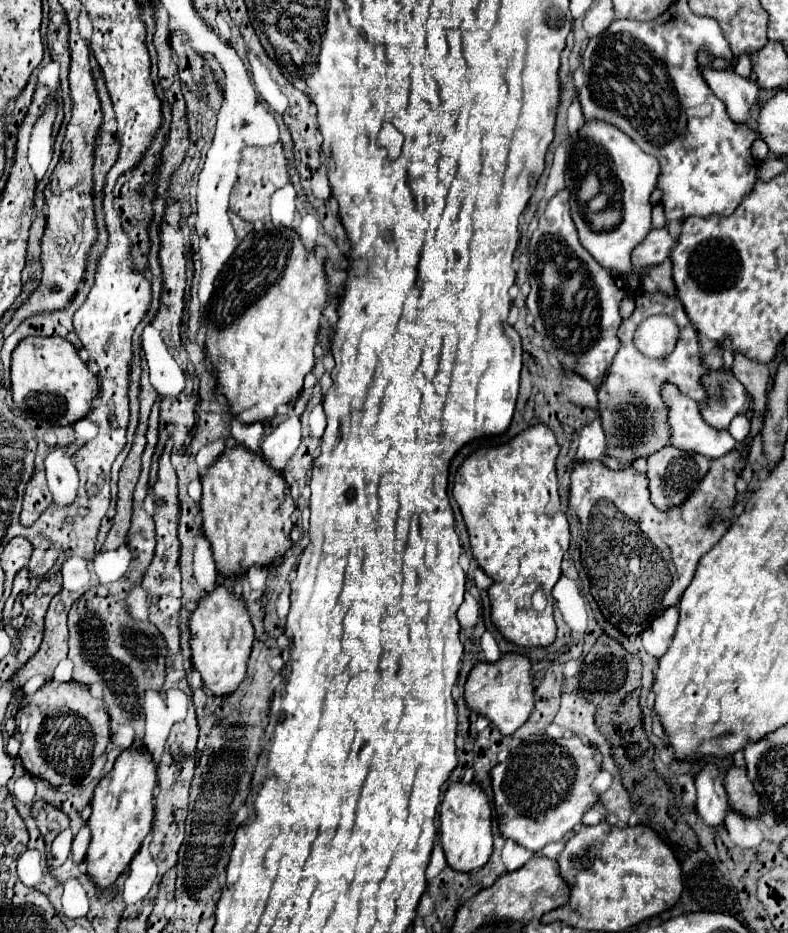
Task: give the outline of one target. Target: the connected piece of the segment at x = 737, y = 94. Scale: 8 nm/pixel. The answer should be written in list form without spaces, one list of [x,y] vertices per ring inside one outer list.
[[[705,66],[701,74],[709,88],[715,92],[715,96],[725,102],[731,120],[745,122],[751,106],[757,100],[760,89],[757,80],[743,78],[733,70],[713,70],[709,66]]]

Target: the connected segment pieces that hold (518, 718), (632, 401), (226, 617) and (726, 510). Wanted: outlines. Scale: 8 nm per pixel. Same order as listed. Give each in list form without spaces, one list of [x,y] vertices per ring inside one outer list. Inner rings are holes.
[[[505,654],[493,664],[477,662],[465,682],[467,708],[485,716],[503,736],[513,734],[527,722],[529,712],[533,710],[533,678],[529,676],[529,670],[531,662],[523,654]]]
[[[643,292],[639,300],[635,300],[635,310],[629,318],[625,318],[619,326],[619,340],[621,350],[615,354],[611,366],[607,368],[603,384],[597,388],[599,396],[599,420],[603,426],[603,432],[607,436],[607,448],[605,454],[615,460],[633,462],[637,458],[649,458],[651,454],[659,452],[663,446],[669,444],[669,422],[667,422],[667,404],[661,396],[661,388],[665,382],[675,384],[683,396],[689,396],[691,400],[703,404],[707,400],[707,390],[703,386],[703,376],[709,372],[709,368],[701,360],[699,340],[697,332],[691,326],[681,302],[673,300],[669,294]],[[653,314],[669,314],[679,324],[679,344],[675,346],[673,354],[667,356],[667,360],[655,362],[647,356],[643,356],[635,344],[633,344],[633,332],[637,330],[639,322],[653,316]]]
[[[217,586],[209,596],[203,596],[189,620],[191,628],[191,660],[195,670],[203,678],[203,686],[213,696],[229,696],[237,690],[237,686],[245,680],[247,660],[253,644],[253,626],[247,614],[243,600],[235,600],[235,596]]]
[[[733,450],[713,460],[707,476],[695,486],[687,500],[665,512],[651,504],[647,476],[633,466],[611,470],[601,462],[575,464],[569,504],[577,512],[585,538],[581,542],[581,564],[601,614],[625,636],[641,634],[657,614],[679,604],[699,558],[707,554],[731,526],[737,496],[733,464],[739,458],[741,452]]]

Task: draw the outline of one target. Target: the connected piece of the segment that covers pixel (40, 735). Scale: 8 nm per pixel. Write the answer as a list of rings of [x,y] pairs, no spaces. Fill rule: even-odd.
[[[51,680],[45,682],[19,712],[17,736],[21,742],[19,758],[29,774],[51,786],[79,784],[89,774],[93,760],[99,758],[109,744],[109,716],[105,714],[103,700],[93,698],[87,686],[77,682],[57,684]]]

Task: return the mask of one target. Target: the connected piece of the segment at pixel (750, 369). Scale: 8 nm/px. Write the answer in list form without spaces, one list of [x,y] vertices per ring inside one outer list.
[[[735,354],[735,364],[733,364],[733,376],[747,388],[747,392],[753,398],[753,418],[751,418],[751,434],[745,440],[743,448],[749,454],[753,438],[761,432],[763,428],[763,414],[767,406],[767,382],[769,382],[769,370],[765,364],[753,362],[745,358],[743,354]]]

